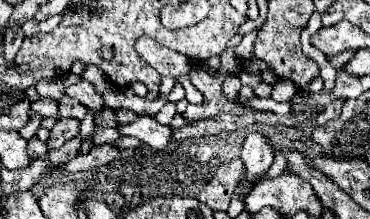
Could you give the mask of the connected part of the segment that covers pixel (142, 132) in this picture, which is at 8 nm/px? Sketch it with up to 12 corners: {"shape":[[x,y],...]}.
{"shape":[[139,116],[119,126],[123,136],[161,150],[171,144],[173,128],[155,116]]}

